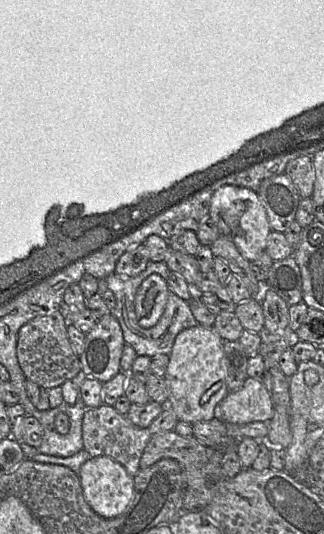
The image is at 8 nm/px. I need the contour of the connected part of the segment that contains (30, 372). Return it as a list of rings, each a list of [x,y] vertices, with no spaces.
[[[59,310],[36,317],[19,329],[16,356],[26,380],[44,389],[61,386],[81,370],[79,357],[74,353],[67,335],[67,322]]]

